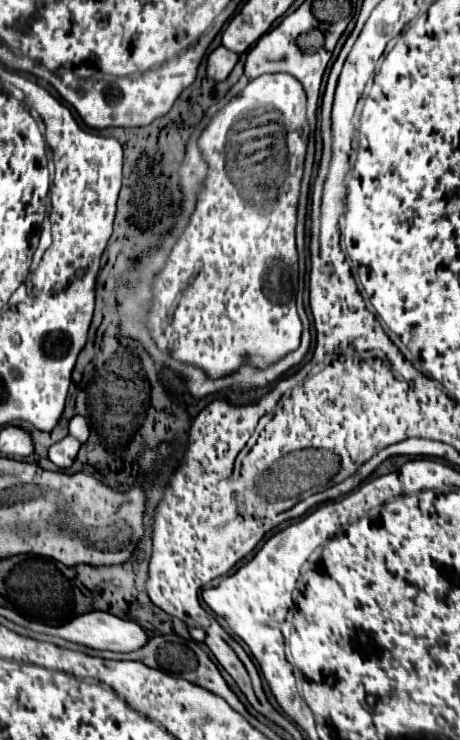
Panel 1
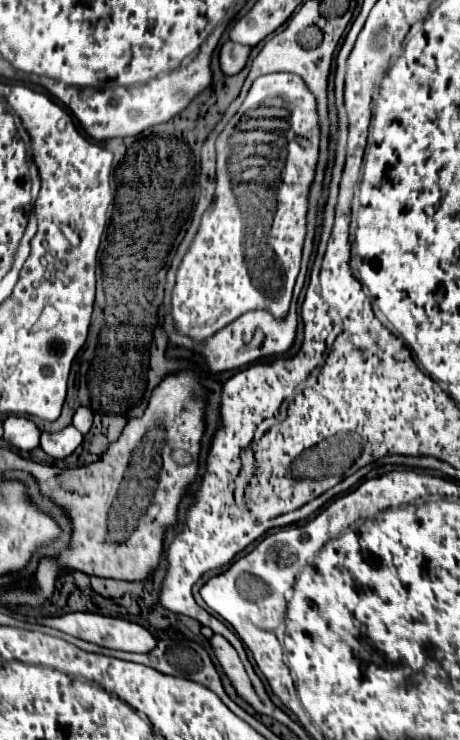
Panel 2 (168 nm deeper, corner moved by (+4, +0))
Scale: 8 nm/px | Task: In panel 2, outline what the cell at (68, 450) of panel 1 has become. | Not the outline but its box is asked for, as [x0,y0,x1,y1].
[40,424,82,458]

